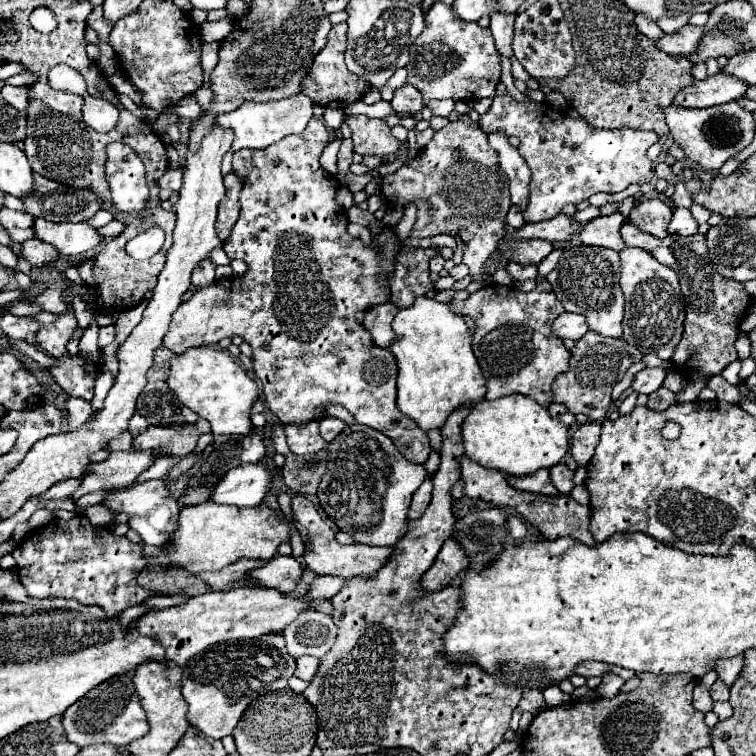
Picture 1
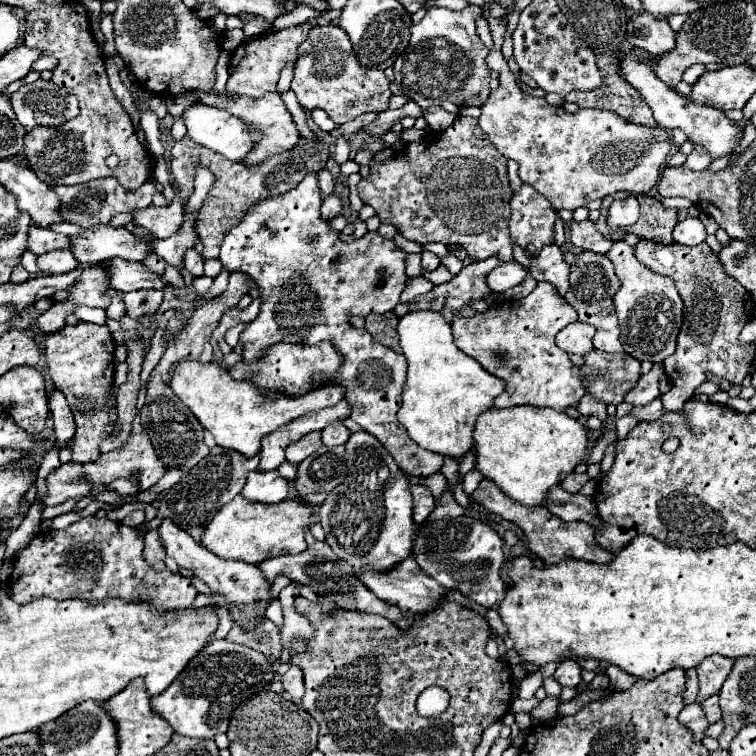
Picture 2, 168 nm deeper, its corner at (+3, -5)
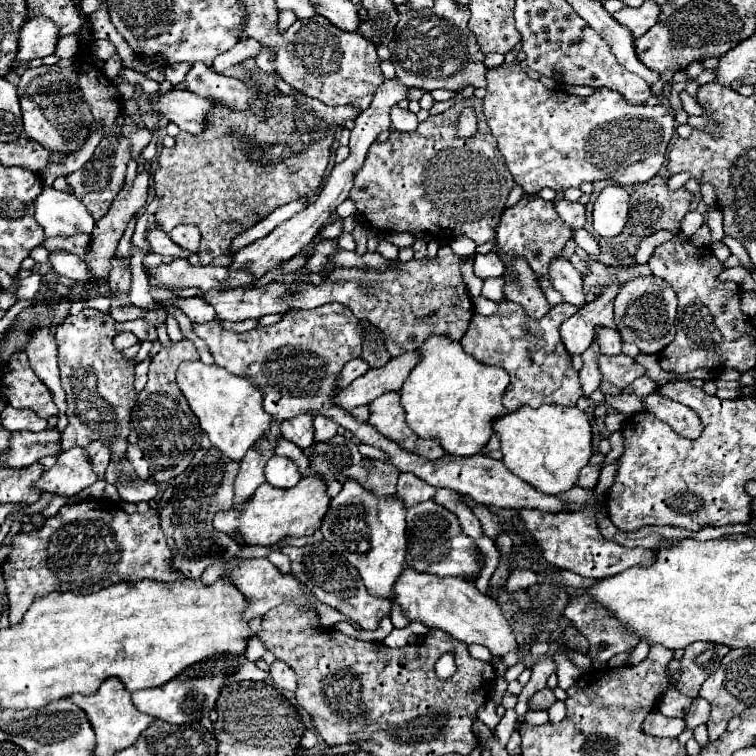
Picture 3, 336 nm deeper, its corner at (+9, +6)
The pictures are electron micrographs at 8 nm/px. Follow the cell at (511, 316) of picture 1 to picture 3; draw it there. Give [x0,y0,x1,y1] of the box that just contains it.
[461,300,581,412]

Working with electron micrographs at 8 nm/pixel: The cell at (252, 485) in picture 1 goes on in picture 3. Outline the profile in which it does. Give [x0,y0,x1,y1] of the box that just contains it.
[265,456,301,488]

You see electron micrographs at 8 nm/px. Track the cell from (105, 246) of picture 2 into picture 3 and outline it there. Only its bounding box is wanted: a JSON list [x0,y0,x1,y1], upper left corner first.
[147,230,191,258]

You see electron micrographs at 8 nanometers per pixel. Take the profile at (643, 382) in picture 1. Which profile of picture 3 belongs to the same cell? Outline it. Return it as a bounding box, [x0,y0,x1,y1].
[625,376,657,398]

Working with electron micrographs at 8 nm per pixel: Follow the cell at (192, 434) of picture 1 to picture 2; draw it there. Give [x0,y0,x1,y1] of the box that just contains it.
[83,433,163,489]

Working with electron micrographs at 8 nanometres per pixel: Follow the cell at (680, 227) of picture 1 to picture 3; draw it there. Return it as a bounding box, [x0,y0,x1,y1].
[681,210,703,236]

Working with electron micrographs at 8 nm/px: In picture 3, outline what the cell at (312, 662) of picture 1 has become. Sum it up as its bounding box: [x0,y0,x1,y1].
[269,660,297,692]

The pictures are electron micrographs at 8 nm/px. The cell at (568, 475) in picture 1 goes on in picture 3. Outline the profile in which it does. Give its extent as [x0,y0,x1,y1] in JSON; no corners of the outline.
[577,464,599,488]

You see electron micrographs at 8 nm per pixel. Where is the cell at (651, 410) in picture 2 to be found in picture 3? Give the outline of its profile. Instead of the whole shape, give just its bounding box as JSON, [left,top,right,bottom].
[605,392,645,416]

